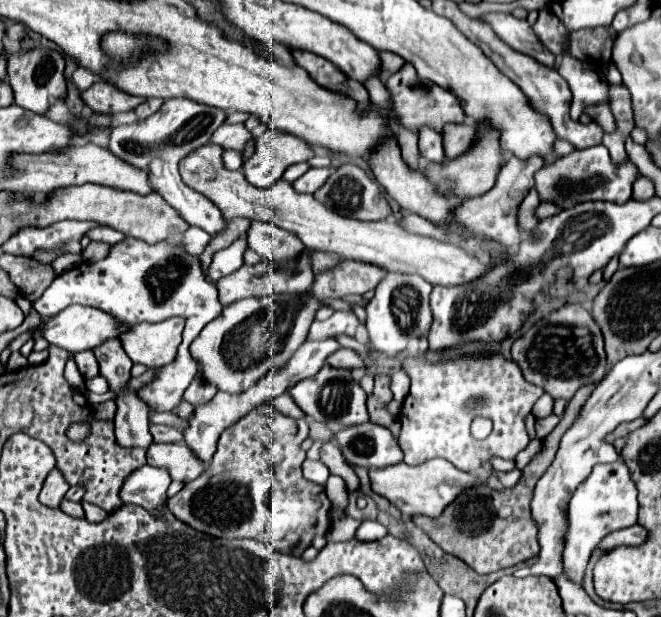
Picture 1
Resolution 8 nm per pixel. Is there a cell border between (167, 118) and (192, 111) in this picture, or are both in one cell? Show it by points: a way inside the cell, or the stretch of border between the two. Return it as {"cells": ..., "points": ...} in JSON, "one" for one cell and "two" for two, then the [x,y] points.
{"cells":"one","points":[[168,117]]}

